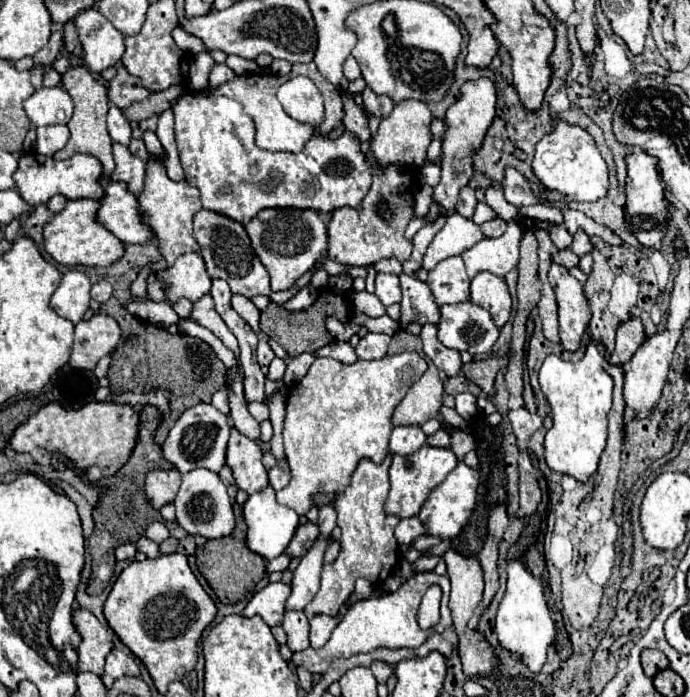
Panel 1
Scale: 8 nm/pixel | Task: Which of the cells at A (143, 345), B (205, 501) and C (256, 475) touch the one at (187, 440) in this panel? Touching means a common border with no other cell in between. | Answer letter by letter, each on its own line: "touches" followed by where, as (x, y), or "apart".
A: touches (171, 427)
B: touches (200, 467)
C: touches (226, 445)

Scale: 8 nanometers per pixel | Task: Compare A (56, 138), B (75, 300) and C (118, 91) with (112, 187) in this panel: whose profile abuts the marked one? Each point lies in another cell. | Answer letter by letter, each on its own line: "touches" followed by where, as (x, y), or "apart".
A: apart
B: apart
C: apart

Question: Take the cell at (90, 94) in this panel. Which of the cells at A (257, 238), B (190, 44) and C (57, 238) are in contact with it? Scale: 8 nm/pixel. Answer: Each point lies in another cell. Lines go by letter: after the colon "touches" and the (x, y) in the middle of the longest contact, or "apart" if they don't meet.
A: apart
B: apart
C: apart

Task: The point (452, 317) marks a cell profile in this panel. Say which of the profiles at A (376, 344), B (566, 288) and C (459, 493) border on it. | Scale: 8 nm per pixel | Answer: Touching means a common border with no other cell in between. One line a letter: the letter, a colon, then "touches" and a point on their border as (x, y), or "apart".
A: apart
B: apart
C: apart

